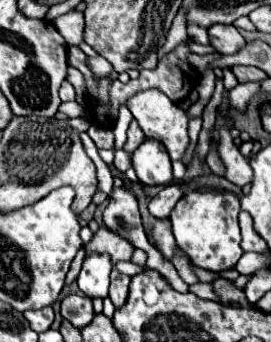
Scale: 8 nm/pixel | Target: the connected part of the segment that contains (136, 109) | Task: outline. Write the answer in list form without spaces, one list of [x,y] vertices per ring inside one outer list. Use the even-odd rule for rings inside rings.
[[[149,89],[149,91],[141,91],[141,93],[133,95],[133,99],[129,99],[127,107],[133,113],[133,117],[137,119],[139,127],[143,129],[143,133],[147,137],[151,137],[151,139],[161,141],[173,161],[185,157],[185,151],[189,147],[189,131],[187,131],[189,117],[181,107],[177,107],[173,101],[169,101],[167,95],[163,95],[157,89]]]

